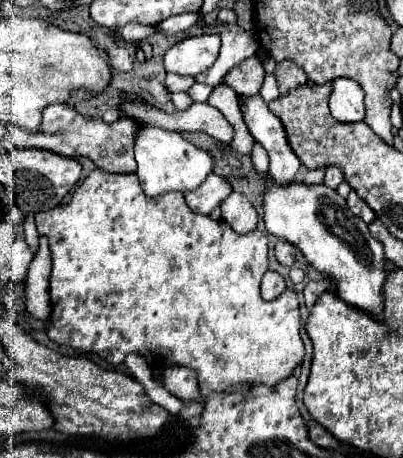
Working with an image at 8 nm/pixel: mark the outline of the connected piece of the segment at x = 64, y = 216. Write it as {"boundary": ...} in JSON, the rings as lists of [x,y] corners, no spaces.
{"boundary":[[[93,171],[73,193],[73,199],[67,205],[55,207],[51,211],[35,213],[35,225],[41,235],[47,235],[49,239],[49,251],[53,261],[53,271],[49,279],[49,293],[51,293],[51,317],[49,317],[49,337],[57,341],[59,345],[67,345],[73,349],[79,349],[83,353],[97,353],[109,363],[123,363],[127,353],[143,355],[149,367],[169,367],[169,365],[181,365],[191,367],[199,373],[199,385],[203,393],[211,391],[225,391],[225,387],[233,385],[269,385],[275,387],[279,381],[293,375],[293,371],[303,361],[303,341],[299,335],[301,323],[299,323],[299,299],[293,291],[285,289],[277,299],[263,301],[260,295],[260,282],[268,270],[269,257],[267,257],[267,235],[255,229],[247,235],[237,235],[229,225],[219,219],[211,219],[207,215],[193,213],[181,193],[167,193],[159,201],[145,201],[145,195],[141,191],[141,185],[133,175],[115,175],[115,173],[103,173]]]}

